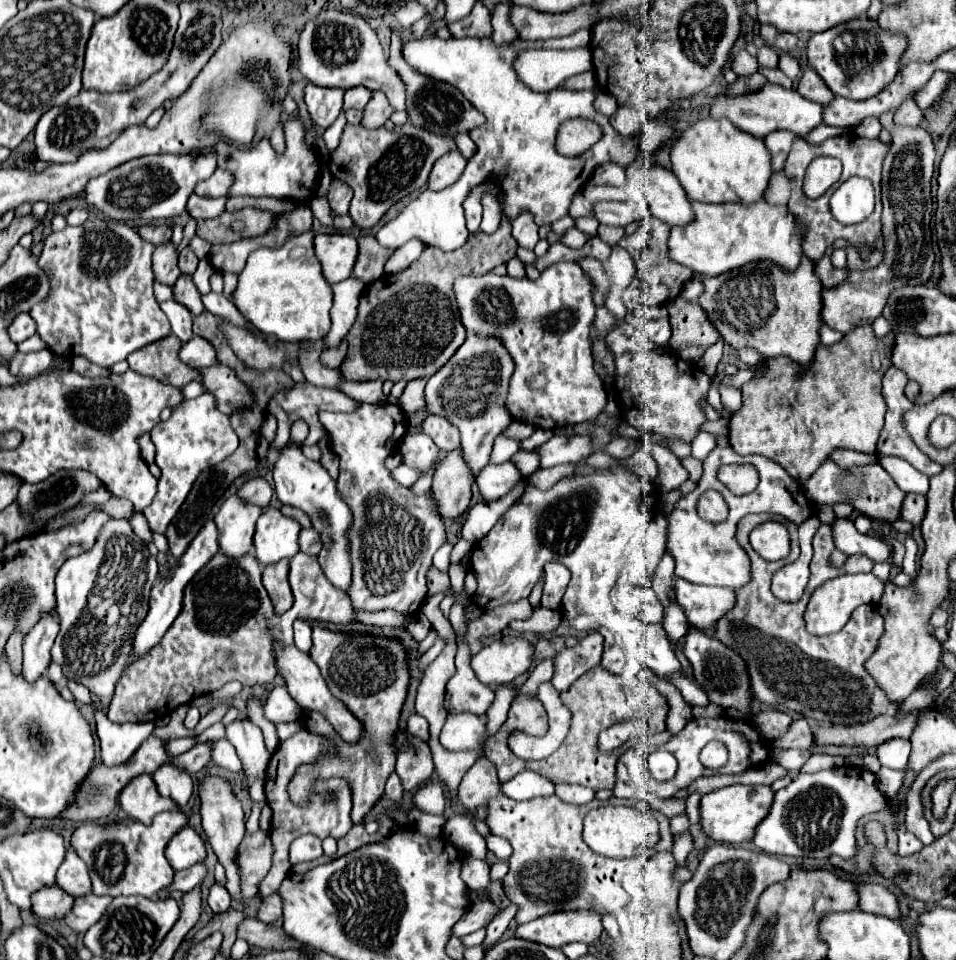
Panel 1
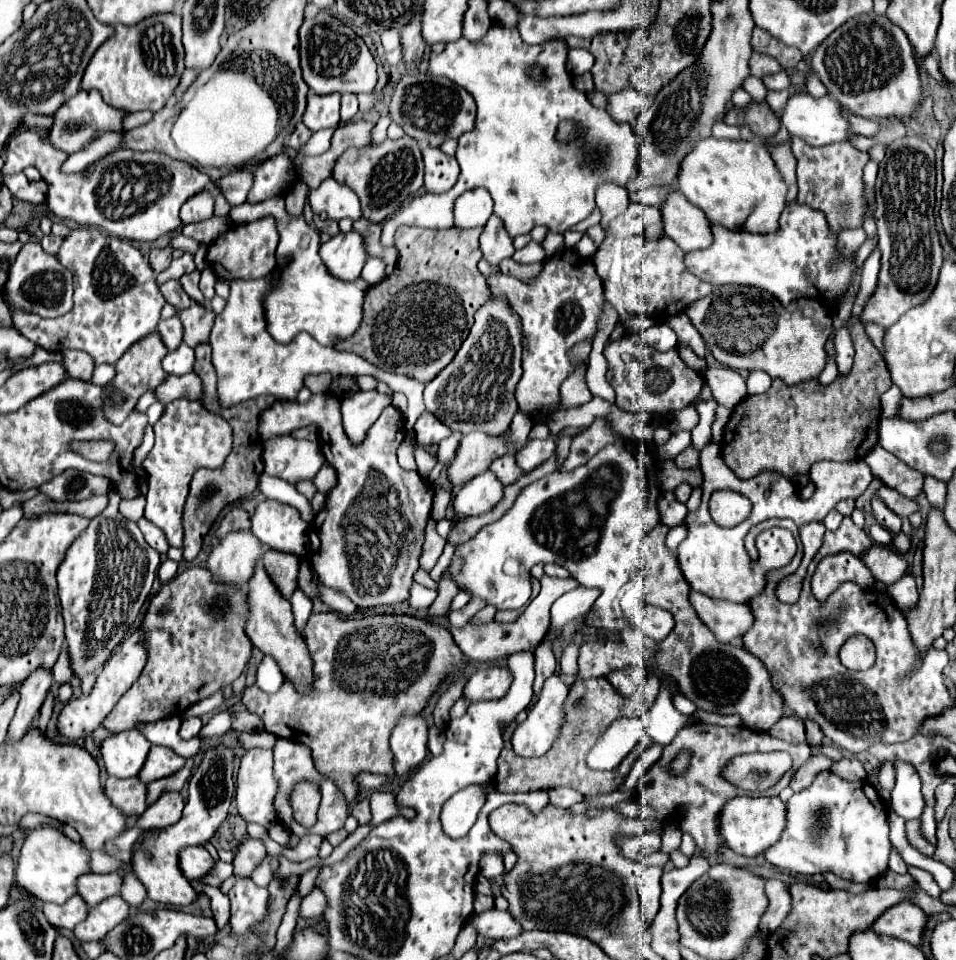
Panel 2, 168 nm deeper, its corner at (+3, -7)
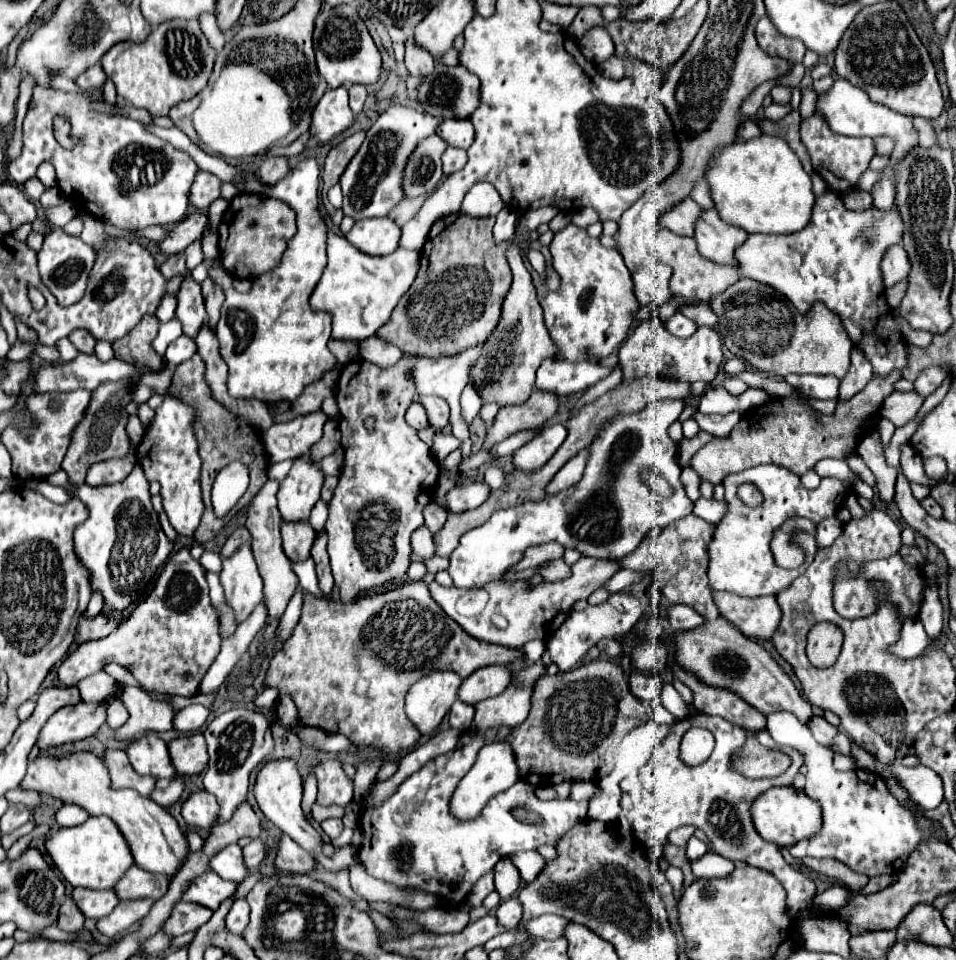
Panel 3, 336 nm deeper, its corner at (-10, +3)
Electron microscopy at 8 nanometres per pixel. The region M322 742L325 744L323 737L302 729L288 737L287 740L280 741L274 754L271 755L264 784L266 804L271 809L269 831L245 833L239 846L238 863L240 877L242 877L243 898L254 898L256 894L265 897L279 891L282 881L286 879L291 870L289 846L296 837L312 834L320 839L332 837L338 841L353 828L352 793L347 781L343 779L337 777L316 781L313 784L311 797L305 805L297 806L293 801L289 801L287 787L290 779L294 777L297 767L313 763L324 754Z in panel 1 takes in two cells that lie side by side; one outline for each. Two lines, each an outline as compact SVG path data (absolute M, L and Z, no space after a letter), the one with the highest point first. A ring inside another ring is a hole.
M305 729L299 730L287 738L280 741L274 754L271 755L267 775L265 778L264 790L266 795L266 804L271 809L271 821L269 833L272 839L275 855L273 855L272 868L268 871L266 878L262 880L259 887L259 894L262 897L279 891L282 881L286 879L289 871L289 846L296 837L312 834L317 838L326 837L335 838L337 841L353 828L351 819L352 811L352 793L347 781L340 778L329 778L328 780L316 781L313 784L311 797L305 805L297 806L293 801L289 801L287 787L290 779L294 777L297 767L303 764L313 763L324 754L322 751L322 742L325 740L321 736L310 733Z
M269 831L245 833L239 846L239 872L242 877L243 898L254 898L259 887L272 868L273 848Z

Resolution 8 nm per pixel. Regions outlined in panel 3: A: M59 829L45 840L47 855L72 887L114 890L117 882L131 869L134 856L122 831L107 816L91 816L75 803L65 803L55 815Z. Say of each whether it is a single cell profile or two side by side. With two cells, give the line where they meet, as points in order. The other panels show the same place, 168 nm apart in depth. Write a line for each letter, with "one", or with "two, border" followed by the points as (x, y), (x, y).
A: two, border (91, 816), (77, 825), (60, 828)

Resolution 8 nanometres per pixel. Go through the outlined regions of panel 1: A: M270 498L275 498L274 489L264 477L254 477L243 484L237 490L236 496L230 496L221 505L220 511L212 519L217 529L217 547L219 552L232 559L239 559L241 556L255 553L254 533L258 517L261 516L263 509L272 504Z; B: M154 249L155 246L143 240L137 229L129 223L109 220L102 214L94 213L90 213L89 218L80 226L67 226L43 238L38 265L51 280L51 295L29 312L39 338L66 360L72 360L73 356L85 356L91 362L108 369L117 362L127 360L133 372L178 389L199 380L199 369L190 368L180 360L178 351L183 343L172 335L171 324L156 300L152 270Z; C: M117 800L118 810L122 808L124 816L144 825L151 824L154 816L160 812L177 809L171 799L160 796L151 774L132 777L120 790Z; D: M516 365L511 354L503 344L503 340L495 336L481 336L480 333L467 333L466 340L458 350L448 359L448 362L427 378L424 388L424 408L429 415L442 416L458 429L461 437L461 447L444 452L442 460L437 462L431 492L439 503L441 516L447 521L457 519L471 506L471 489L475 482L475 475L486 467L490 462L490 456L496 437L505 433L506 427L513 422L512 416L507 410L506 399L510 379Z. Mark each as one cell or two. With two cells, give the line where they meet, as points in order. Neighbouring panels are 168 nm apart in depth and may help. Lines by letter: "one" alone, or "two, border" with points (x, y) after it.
A: two, border (236, 496), (245, 503), (254, 504), (262, 509)
B: two, border (171, 333), (136, 349), (127, 359)
C: one
D: two, border (461, 447), (463, 460), (475, 474)

